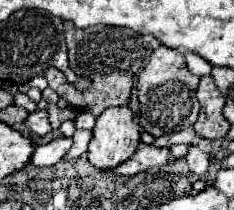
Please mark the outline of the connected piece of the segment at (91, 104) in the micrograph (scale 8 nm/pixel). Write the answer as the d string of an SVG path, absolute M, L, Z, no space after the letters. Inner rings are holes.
M65 22L65 40L69 48L69 66L77 76L87 76L91 86L85 90L75 90L73 84L61 72L45 72L49 86L77 110L87 110L93 116L99 116L103 110L111 106L125 106L131 98L133 76L147 66L151 48L145 44L143 36L129 28L117 26L91 26L91 28L75 28L71 22Z

